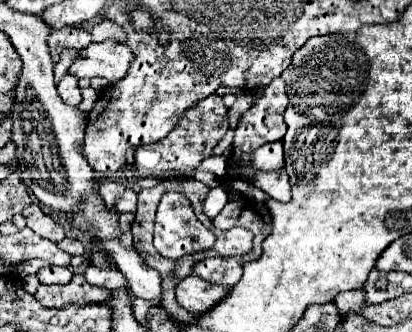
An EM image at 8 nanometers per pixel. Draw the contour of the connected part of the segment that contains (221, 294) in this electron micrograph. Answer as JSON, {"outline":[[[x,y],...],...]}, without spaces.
{"outline":[[[198,276],[184,278],[176,288],[178,304],[196,316],[202,316],[204,312],[212,310],[228,294],[230,294],[230,288],[204,282]]]}

